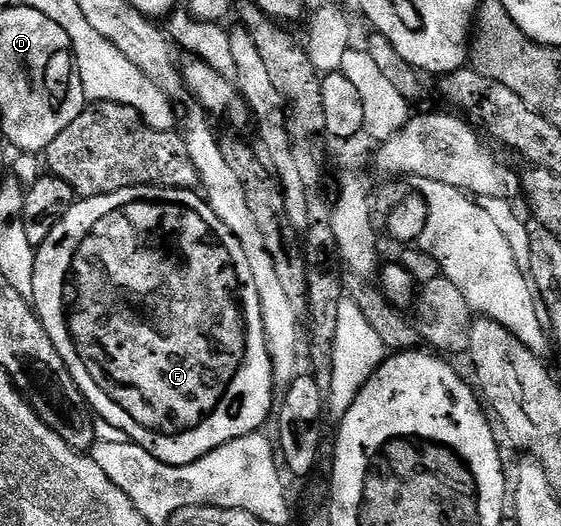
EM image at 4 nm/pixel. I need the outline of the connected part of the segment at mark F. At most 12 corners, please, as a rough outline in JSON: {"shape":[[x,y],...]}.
{"shape":[[198,192],[76,200],[33,308],[161,463],[277,401],[253,271]]}

